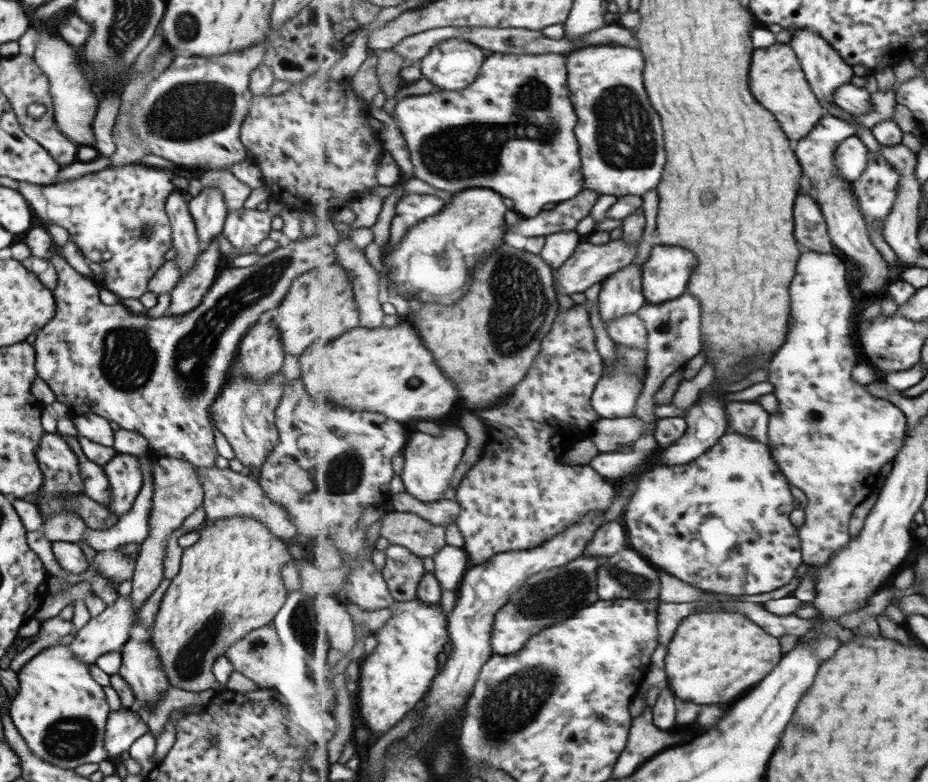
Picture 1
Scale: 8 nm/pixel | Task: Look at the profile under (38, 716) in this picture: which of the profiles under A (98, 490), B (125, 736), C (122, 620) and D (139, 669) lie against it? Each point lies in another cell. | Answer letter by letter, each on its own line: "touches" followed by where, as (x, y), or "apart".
A: apart
B: touches (103, 735)
C: touches (75, 657)
D: apart

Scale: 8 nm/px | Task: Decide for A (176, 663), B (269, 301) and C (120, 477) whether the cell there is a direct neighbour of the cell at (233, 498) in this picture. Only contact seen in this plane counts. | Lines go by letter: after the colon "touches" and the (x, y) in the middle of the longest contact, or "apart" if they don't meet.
A: touches (251, 518)
B: touches (204, 466)
C: apart

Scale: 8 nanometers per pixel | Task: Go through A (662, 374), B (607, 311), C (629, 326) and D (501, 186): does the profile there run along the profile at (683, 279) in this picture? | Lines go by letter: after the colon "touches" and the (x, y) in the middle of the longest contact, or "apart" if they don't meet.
A: touches (667, 300)
B: touches (643, 283)
C: apart
D: apart

